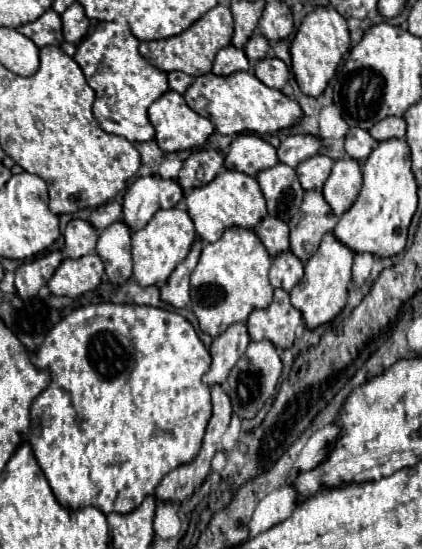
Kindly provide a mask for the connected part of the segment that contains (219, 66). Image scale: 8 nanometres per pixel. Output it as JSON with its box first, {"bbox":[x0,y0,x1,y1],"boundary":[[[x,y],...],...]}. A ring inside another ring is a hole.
{"bbox":[212,44,250,76],"boundary":[[[228,44],[228,46],[224,46],[224,48],[216,54],[212,72],[218,74],[218,76],[226,76],[226,74],[232,74],[232,72],[248,70],[248,68],[250,68],[250,62],[248,62],[244,50],[242,50],[242,48],[236,48],[236,46],[232,46],[232,44]]]}

